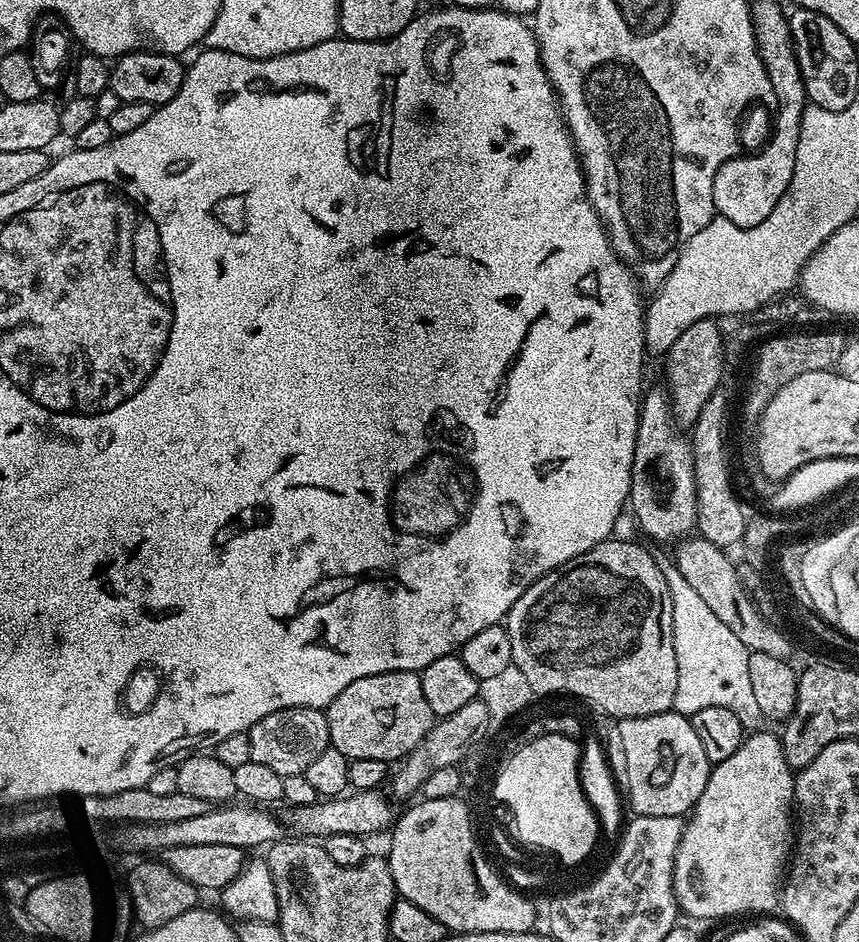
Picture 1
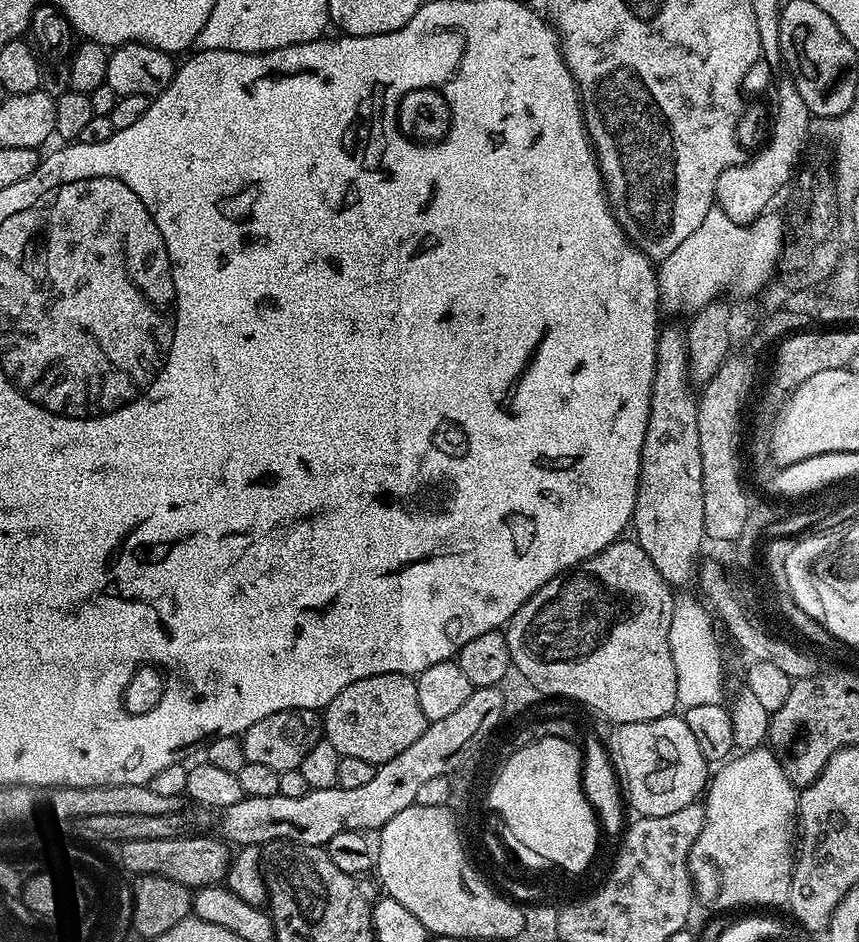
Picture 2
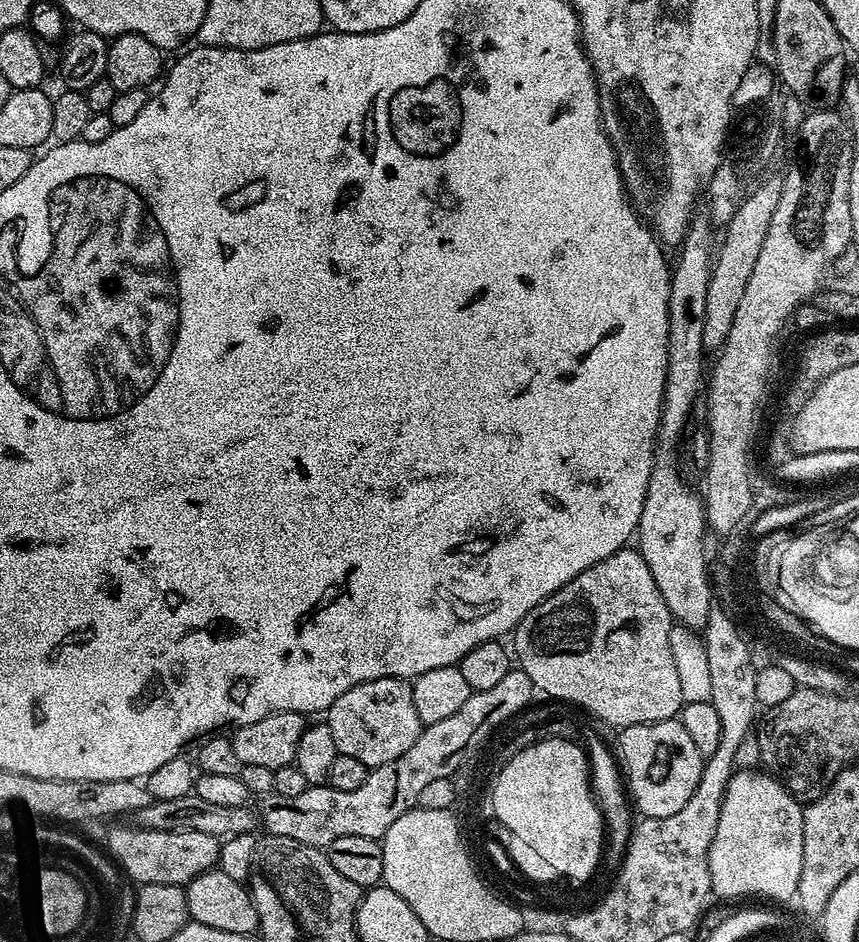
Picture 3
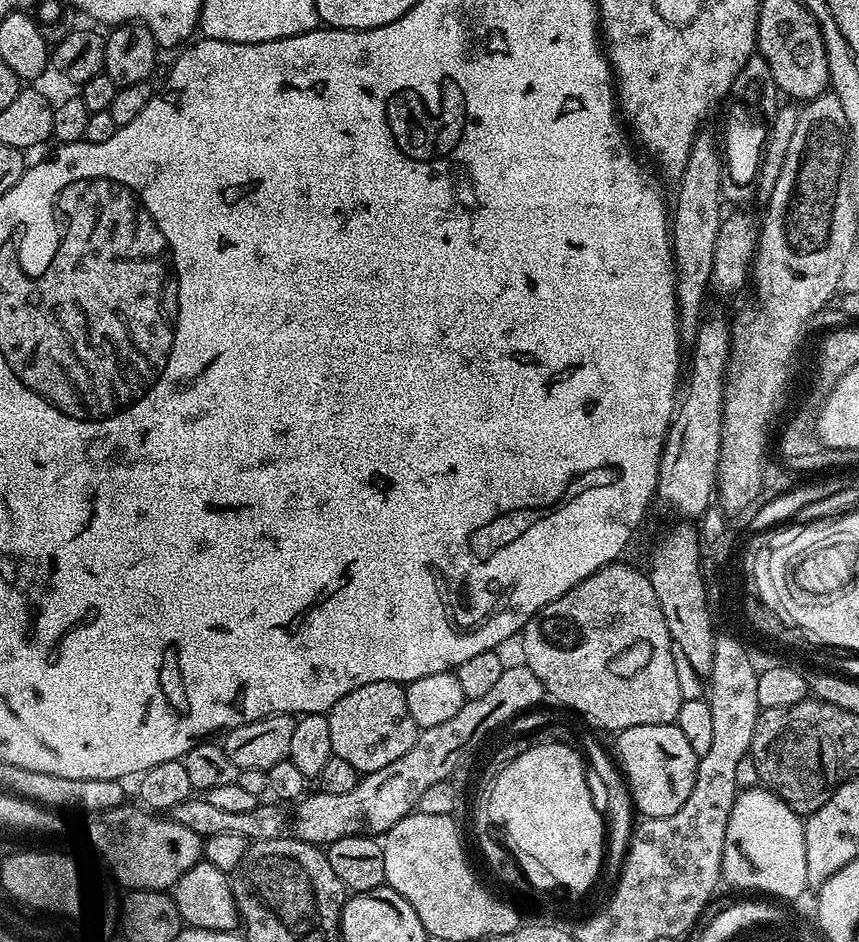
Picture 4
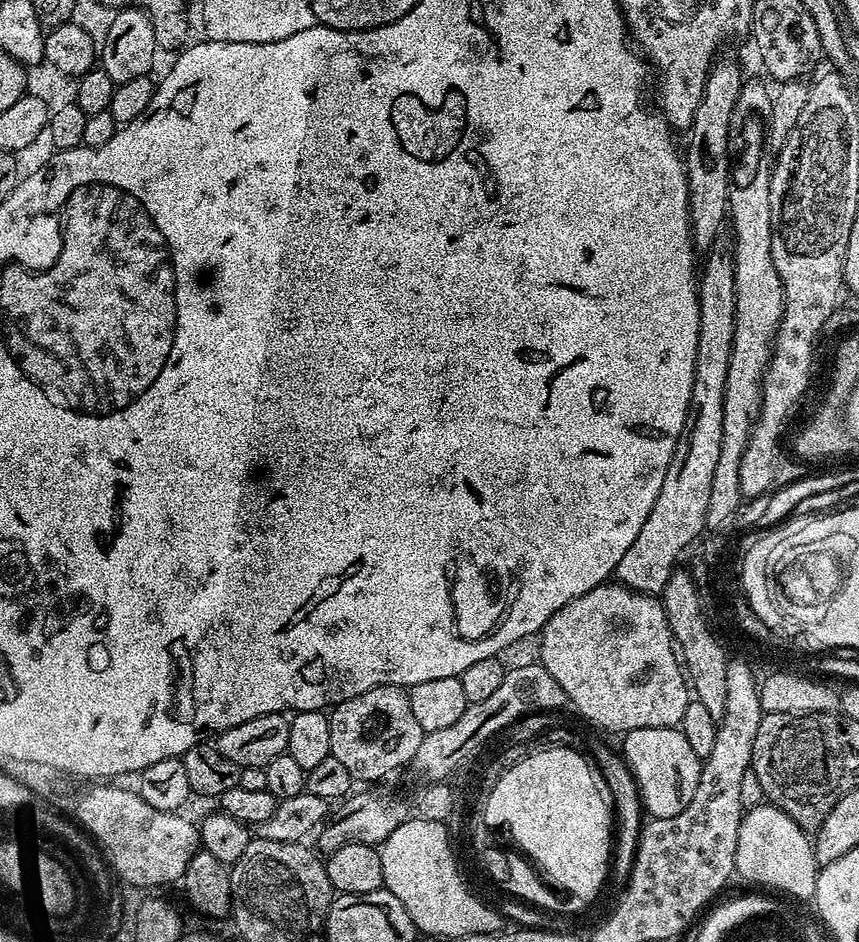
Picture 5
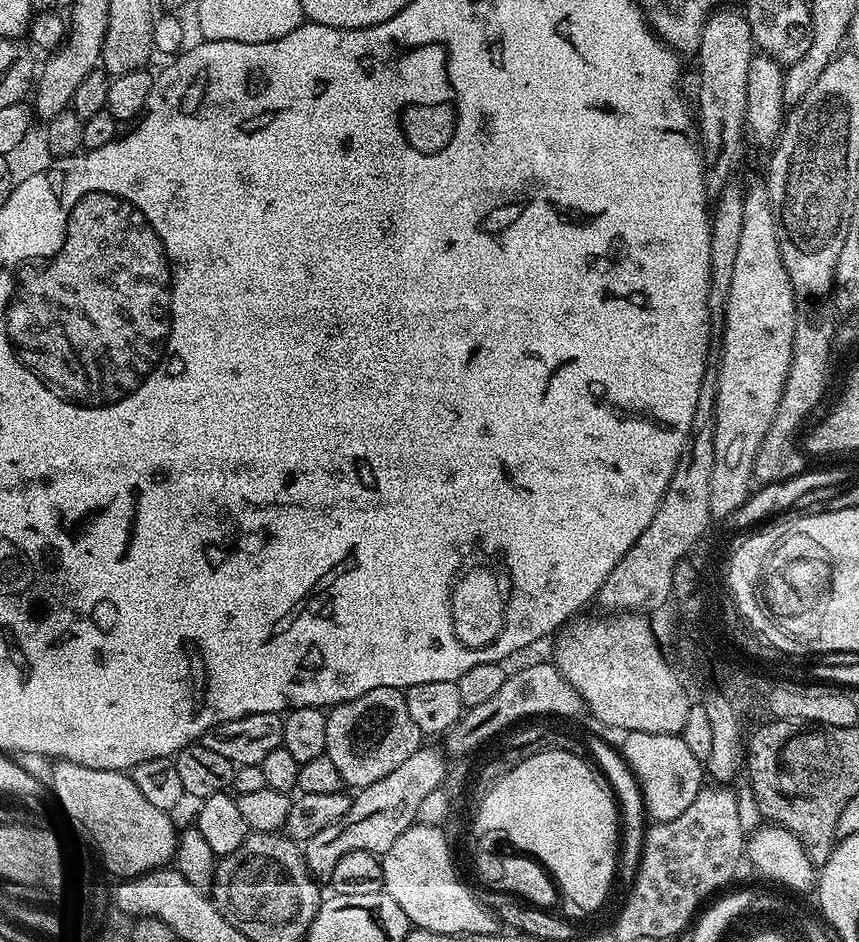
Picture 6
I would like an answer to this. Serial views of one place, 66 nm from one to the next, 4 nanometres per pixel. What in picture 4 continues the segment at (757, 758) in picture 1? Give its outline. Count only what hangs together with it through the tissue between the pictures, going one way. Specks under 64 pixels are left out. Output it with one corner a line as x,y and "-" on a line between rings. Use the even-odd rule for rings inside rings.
763,786
743,789
737,795
726,826
726,842
722,858
722,876
736,888
757,888
784,900
796,900
810,888
806,874
806,838
804,820
781,796

